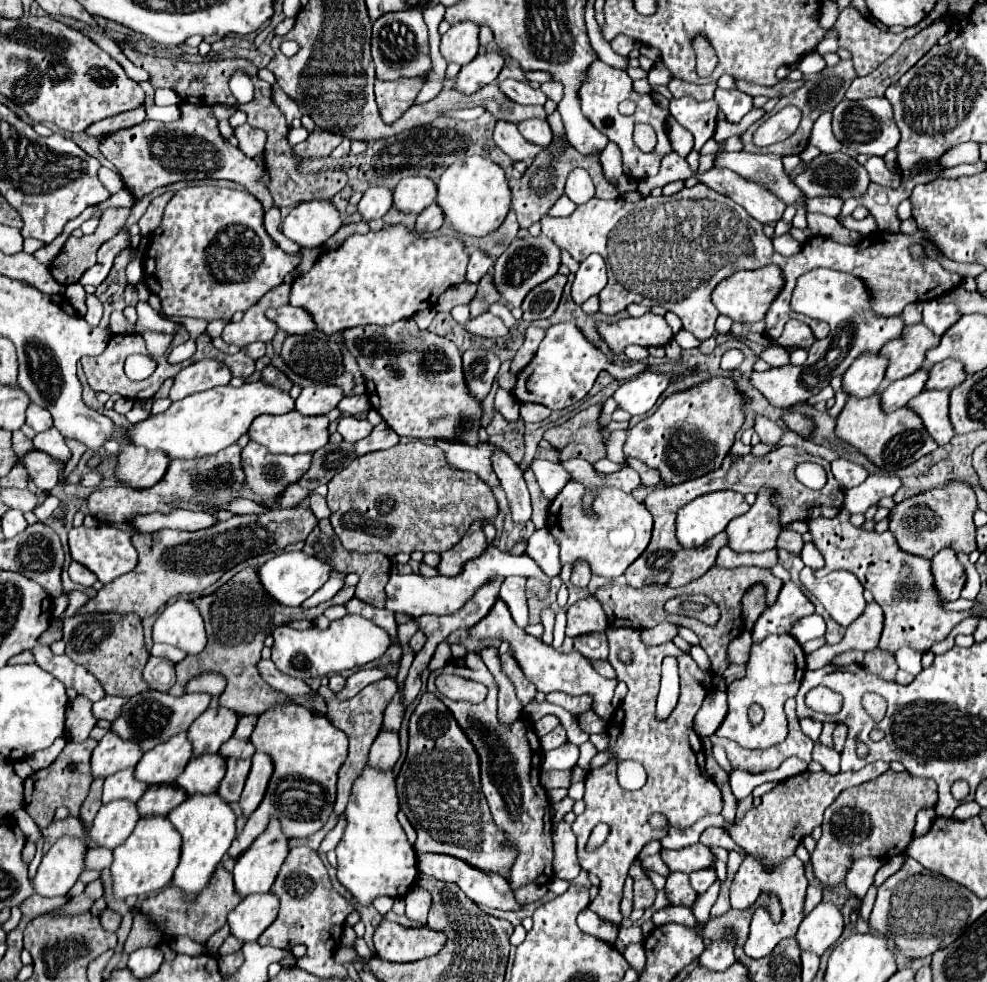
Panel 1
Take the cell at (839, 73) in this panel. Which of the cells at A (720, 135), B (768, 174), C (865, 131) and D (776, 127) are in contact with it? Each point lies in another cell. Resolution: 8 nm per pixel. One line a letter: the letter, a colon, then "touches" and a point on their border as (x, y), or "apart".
A: touches (752, 123)
B: touches (762, 152)
C: touches (837, 104)
D: touches (768, 118)

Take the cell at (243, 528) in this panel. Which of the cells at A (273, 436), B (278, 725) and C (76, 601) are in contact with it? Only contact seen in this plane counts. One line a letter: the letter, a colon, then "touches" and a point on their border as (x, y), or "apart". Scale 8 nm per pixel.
A: apart
B: apart
C: touches (83, 606)

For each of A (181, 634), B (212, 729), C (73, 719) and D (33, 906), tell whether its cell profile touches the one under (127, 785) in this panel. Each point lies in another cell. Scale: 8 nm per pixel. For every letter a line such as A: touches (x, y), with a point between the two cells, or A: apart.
A: apart
B: apart
C: apart
D: apart

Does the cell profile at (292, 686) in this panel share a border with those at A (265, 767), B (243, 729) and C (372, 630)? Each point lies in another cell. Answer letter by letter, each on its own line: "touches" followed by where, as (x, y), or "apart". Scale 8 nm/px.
A: apart
B: apart
C: touches (285, 672)

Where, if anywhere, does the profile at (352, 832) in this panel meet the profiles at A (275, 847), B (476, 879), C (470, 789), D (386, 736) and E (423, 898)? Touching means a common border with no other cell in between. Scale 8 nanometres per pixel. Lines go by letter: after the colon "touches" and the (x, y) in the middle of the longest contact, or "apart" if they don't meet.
A: apart
B: touches (417, 864)
C: touches (397, 793)
D: touches (379, 767)
E: touches (409, 890)

